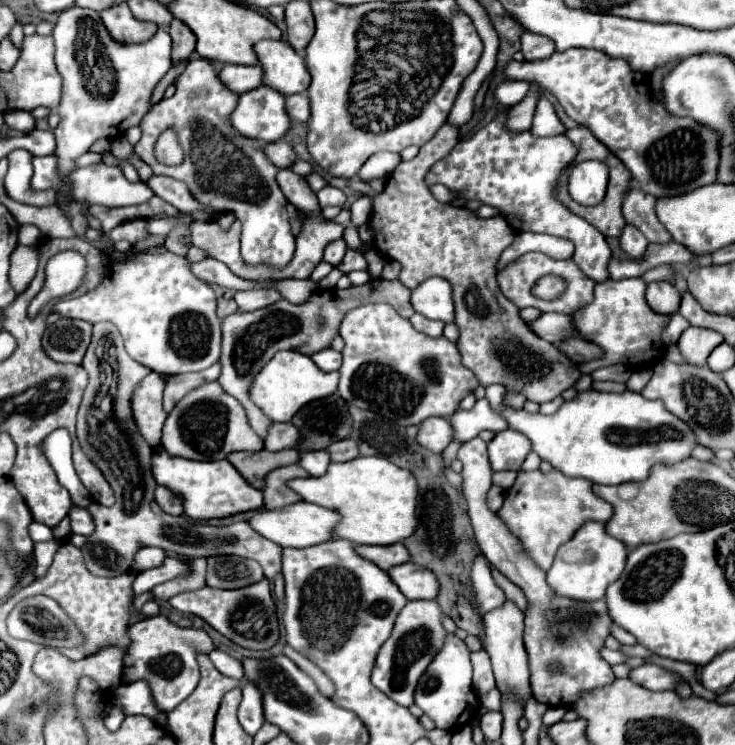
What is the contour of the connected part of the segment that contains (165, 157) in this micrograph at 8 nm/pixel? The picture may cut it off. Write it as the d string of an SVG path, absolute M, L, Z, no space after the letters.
M167 130L155 144L155 156L163 164L181 164L183 162L183 150L171 130Z

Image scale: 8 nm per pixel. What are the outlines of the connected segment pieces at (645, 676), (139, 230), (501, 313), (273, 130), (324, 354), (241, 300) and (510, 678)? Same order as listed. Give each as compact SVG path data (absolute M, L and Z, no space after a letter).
M643 664L639 668L633 668L629 672L629 678L647 690L673 690L679 674L673 674L655 664Z
M129 220L129 222L123 222L119 224L117 228L113 228L109 232L109 238L111 240L129 240L131 244L139 242L141 238L145 238L147 232L145 232L145 220Z
M445 122L413 160L401 162L389 174L383 192L367 194L373 206L373 244L385 258L401 264L399 282L403 286L413 290L431 276L441 276L453 284L461 362L483 386L501 384L509 390L519 390L531 402L549 402L561 396L563 390L573 388L581 378L581 370L555 344L539 338L519 316L519 308L497 286L495 264L501 252L513 242L515 230L503 216L481 218L467 208L441 204L423 180L431 164L447 156L457 142L459 128Z
M257 86L257 90L249 90L239 94L239 106L231 112L231 124L239 134L247 138L255 138L261 142L277 142L285 136L289 128L289 116L285 112L285 96L269 86Z
M325 348L325 350L317 352L317 354L313 354L311 360L313 360L313 362L317 364L317 368L323 370L323 372L335 372L335 370L339 370L339 366L341 366L341 354L335 352L333 348Z
M273 288L267 290L245 290L245 292L235 292L235 302L239 306L241 312L251 312L251 310L259 310L265 306L271 306L279 300L279 292Z
M505 600L503 606L487 612L483 618L483 622L485 622L485 644L487 644L485 648L487 648L487 654L491 656L497 688L503 692L515 692L519 702L525 702L531 696L527 654L525 654L525 646L523 646L523 638L521 638L523 618L525 618L523 612L511 600Z

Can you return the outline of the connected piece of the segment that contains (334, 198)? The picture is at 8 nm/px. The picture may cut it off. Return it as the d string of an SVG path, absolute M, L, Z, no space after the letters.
M325 186L325 188L321 188L319 192L317 192L317 198L319 198L319 204L321 204L321 208L323 206L339 206L339 208L343 208L343 204L345 204L345 192L343 190L339 190L339 188L333 188L333 186Z

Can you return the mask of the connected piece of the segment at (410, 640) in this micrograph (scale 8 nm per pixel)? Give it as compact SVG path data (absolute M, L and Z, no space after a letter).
M409 600L397 616L391 638L383 644L383 648L377 654L371 682L397 704L405 708L411 706L419 674L425 672L431 658L443 646L445 634L447 632L441 626L441 610L435 600Z

